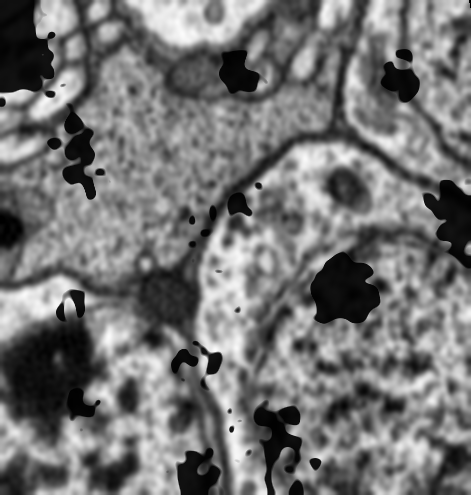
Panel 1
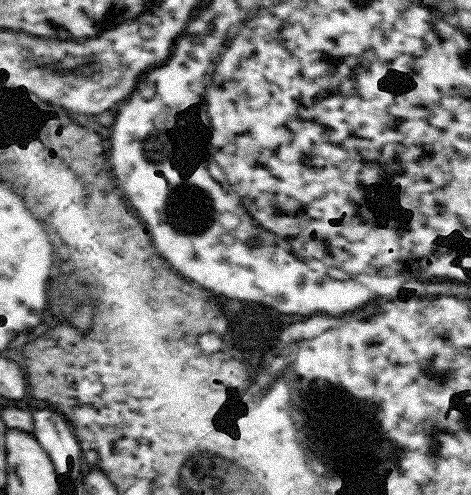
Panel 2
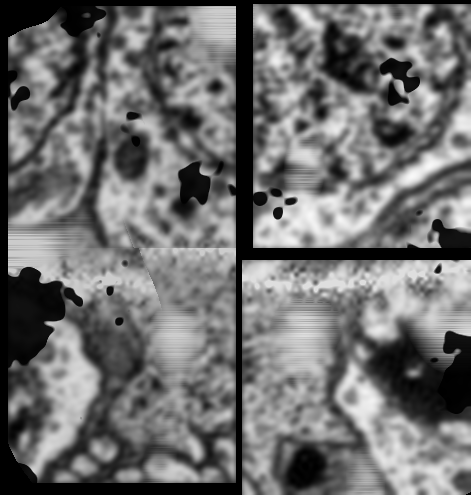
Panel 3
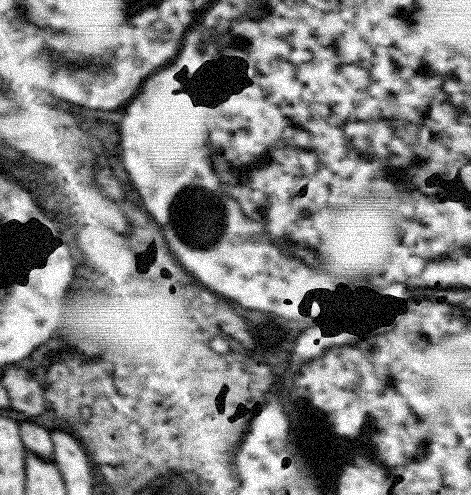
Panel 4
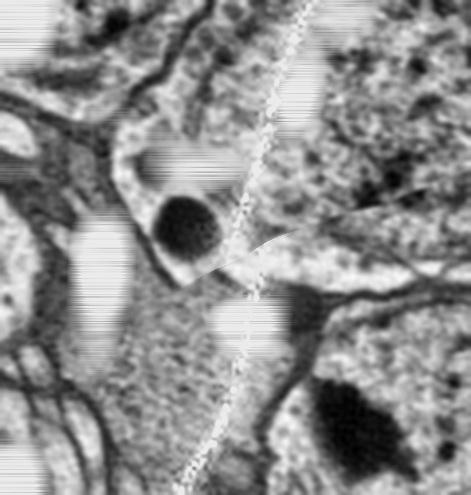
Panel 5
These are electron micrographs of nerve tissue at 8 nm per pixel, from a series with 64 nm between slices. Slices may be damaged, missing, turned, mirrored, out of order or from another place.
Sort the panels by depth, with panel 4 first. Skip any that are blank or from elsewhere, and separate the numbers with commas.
4, 5, 2, 3, 1

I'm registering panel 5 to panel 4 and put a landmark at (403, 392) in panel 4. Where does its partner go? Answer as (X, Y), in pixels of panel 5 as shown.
(425, 396)

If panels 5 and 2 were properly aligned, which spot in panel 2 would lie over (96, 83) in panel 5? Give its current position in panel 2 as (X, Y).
(97, 67)

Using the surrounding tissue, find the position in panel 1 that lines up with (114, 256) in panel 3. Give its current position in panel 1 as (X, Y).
(278, 135)

